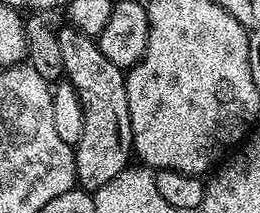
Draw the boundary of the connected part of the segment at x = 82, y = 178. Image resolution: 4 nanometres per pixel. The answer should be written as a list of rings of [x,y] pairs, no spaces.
[[[72,27],[57,29],[59,51],[63,51],[64,76],[69,77],[81,104],[81,134],[75,140],[73,158],[77,172],[76,184],[86,191],[101,189],[131,161],[133,136],[127,107],[125,73],[107,55],[103,55],[96,40]]]

